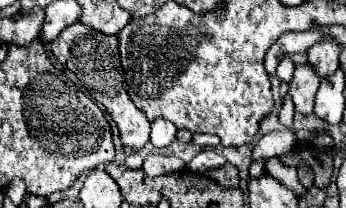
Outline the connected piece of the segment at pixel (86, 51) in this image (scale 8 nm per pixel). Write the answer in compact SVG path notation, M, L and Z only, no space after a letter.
M81 22L65 28L51 44L49 50L53 56L71 72L77 74L77 78L83 82L83 86L89 90L93 100L105 106L105 110L111 114L113 122L119 128L121 144L129 148L143 148L149 142L149 122L141 110L131 102L125 86L125 76L119 64L119 38L117 36L107 36L91 26L85 26Z

